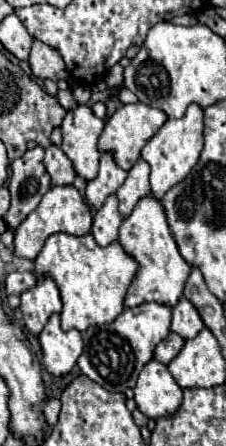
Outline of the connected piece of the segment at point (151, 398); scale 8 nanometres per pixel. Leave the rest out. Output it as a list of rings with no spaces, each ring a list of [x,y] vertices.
[[[150,360],[140,372],[134,388],[138,410],[150,420],[168,418],[168,414],[176,414],[180,408],[180,398],[182,388],[176,384],[170,370],[164,364]]]

